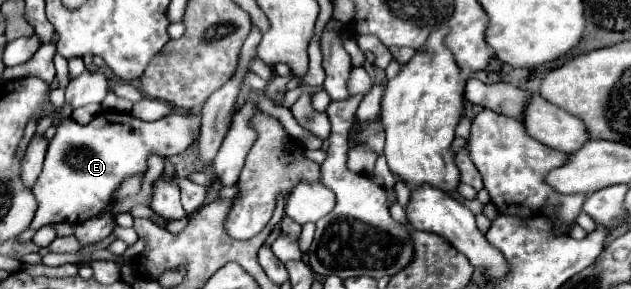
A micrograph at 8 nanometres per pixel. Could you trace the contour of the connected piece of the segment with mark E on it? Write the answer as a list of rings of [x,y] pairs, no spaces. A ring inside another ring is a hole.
[[[102,112],[84,126],[72,118],[64,120],[50,140],[42,172],[32,188],[38,210],[30,226],[38,230],[54,222],[82,224],[90,220],[108,204],[110,194],[124,178],[146,172],[146,160],[152,152],[160,156],[184,152],[200,132],[201,117],[201,113],[193,116],[170,114],[156,122],[144,122],[126,112],[108,112],[108,118]]]

